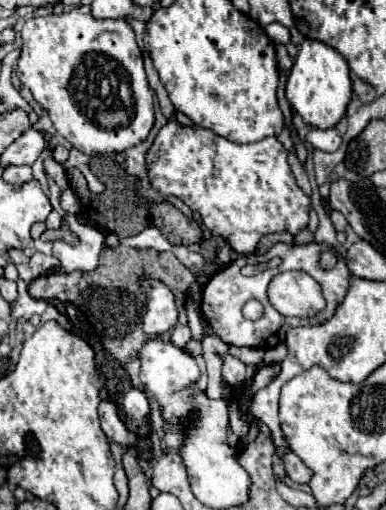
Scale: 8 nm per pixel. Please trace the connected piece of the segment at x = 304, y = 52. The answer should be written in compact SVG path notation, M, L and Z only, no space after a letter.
M306 38L300 44L298 56L290 70L288 84L286 84L286 98L292 104L292 110L300 114L306 124L322 130L334 128L338 120L346 114L346 108L352 100L350 68L344 56L320 40Z

